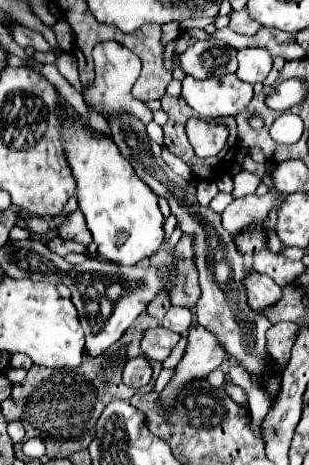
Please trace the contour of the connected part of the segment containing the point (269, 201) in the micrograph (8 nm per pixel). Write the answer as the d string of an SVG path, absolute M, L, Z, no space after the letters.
M267 193L263 197L247 195L241 199L235 199L225 211L223 211L223 227L235 235L241 231L253 229L253 225L263 223L267 219L269 209L275 205L275 195Z

